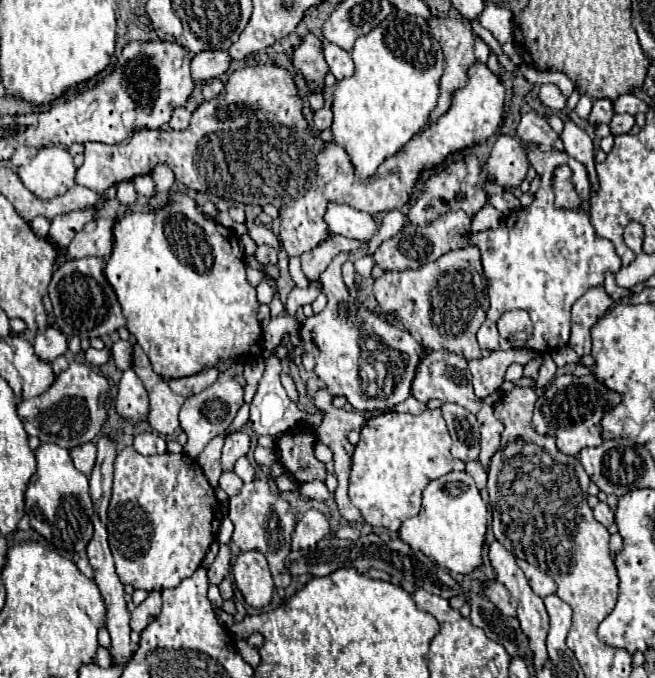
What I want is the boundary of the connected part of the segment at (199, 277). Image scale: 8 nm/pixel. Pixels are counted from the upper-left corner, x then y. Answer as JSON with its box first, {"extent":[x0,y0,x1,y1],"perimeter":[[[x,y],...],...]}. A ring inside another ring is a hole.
{"extent":[104,192,262,380],"perimeter":[[[174,192],[168,196],[168,204],[164,208],[158,208],[158,210],[150,210],[150,212],[122,212],[114,226],[112,226],[112,252],[106,260],[106,266],[104,266],[104,276],[108,278],[110,286],[116,290],[116,298],[122,306],[122,314],[126,318],[126,328],[128,332],[136,338],[136,342],[140,344],[140,348],[148,354],[150,362],[152,362],[152,368],[156,370],[156,374],[160,374],[162,378],[170,380],[170,378],[182,378],[182,376],[190,376],[190,374],[196,374],[204,368],[210,368],[214,366],[218,360],[222,358],[234,358],[234,356],[242,356],[242,354],[252,354],[252,356],[258,356],[260,354],[260,334],[262,334],[262,328],[258,324],[258,300],[256,300],[256,288],[248,284],[246,280],[246,266],[244,266],[244,254],[238,246],[238,238],[234,236],[232,230],[216,224],[214,220],[206,218],[204,212],[196,206],[196,202],[184,194],[184,192]]]}

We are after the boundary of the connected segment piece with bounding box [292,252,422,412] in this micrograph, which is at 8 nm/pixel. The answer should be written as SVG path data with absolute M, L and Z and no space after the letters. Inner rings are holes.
M348 252L338 254L320 274L328 306L302 322L300 344L294 346L292 356L302 358L304 354L312 354L316 358L314 374L324 382L328 392L332 396L346 396L346 400L360 412L400 404L410 396L410 382L420 362L422 346L408 330L378 318L376 312L360 306L348 294L340 274L340 266L346 260Z

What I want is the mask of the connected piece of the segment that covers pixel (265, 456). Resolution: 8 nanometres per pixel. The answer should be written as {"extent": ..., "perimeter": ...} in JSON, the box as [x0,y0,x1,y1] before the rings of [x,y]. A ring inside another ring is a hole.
{"extent":[254,446,276,466],"perimeter":[[[258,446],[254,450],[254,460],[260,466],[272,466],[272,464],[276,464],[276,450],[274,448],[262,448],[262,446]]]}

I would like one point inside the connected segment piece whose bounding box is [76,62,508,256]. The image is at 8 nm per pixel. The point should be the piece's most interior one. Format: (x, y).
(254, 133)

